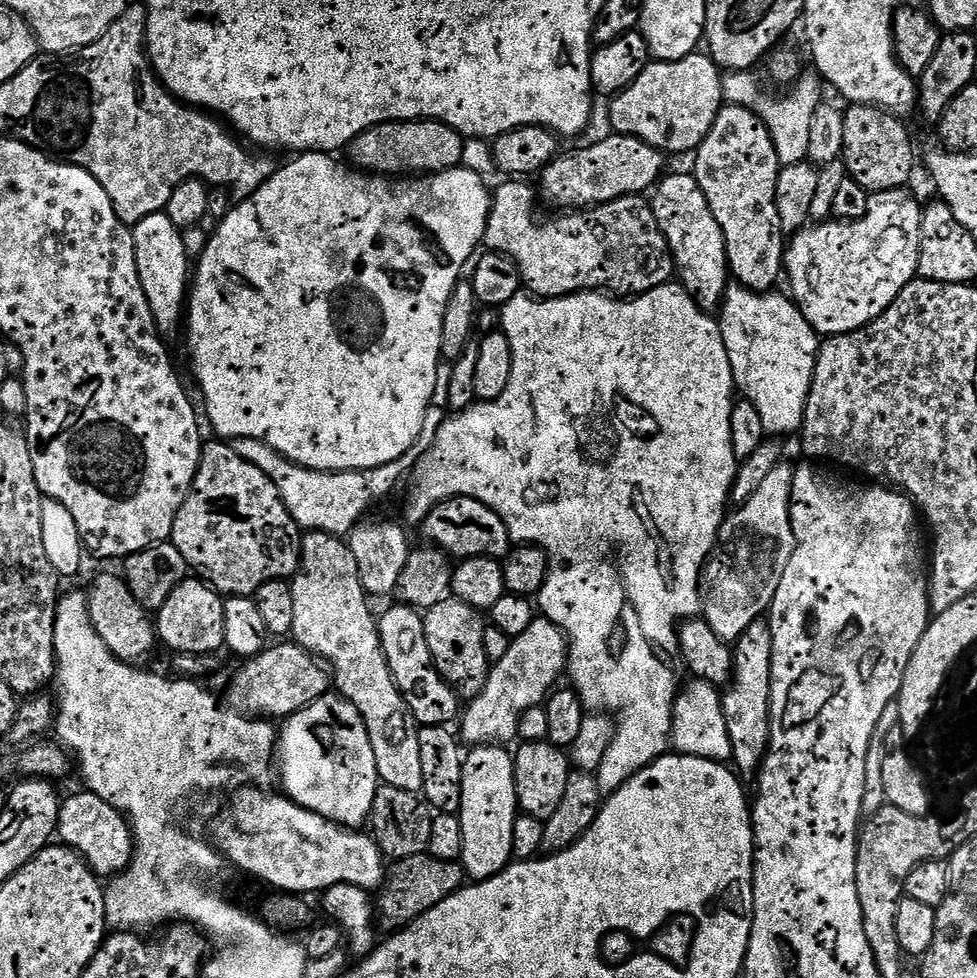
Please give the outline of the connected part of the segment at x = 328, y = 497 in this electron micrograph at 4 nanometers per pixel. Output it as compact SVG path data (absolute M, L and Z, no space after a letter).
M440 402L432 403L426 410L426 422L422 426L422 434L418 434L414 446L410 446L410 450L406 450L402 458L386 466L374 466L370 470L357 472L310 470L292 460L287 460L266 442L258 442L254 438L233 440L231 445L238 458L246 458L250 466L258 466L258 470L262 470L262 474L266 474L266 478L270 478L270 482L278 486L278 494L299 528L304 532L325 532L331 536L344 538L369 515L367 512L371 504L386 499L399 486L400 479L404 475L407 477L415 469L416 463L430 450L430 446L434 446L434 438L438 438L438 430L445 419L445 405Z

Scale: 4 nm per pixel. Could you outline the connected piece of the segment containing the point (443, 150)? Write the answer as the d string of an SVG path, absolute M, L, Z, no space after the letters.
M392 120L389 124L379 124L354 137L346 149L346 155L357 169L365 173L389 178L408 178L413 174L445 172L451 168L461 167L464 141L465 137L461 136L458 130L440 120Z

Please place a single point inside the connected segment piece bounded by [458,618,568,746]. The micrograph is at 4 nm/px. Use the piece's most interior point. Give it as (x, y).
(524, 679)

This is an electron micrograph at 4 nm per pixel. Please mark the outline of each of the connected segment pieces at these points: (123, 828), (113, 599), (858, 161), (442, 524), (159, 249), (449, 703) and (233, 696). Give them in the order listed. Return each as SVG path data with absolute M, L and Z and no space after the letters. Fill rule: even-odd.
M81 790L61 803L58 836L101 878L112 878L123 873L132 862L134 837L131 824L128 823L123 812L110 806L93 792Z
M104 572L92 580L92 585L86 588L88 598L88 613L92 619L94 630L102 642L106 642L108 649L112 651L123 664L133 666L143 665L143 660L158 648L156 625L150 613L144 609L130 594L130 586L124 581L123 575L112 572Z
M852 104L845 113L846 146L843 162L847 175L870 194L904 188L916 164L916 148L912 136L899 115L872 104Z
M456 496L452 500L445 500L433 508L432 513L424 519L422 525L425 541L441 548L453 558L467 558L470 556L491 556L503 558L513 547L512 535L506 530L506 522L490 510L482 502L469 496Z
M167 211L155 212L142 222L138 222L132 228L134 238L134 250L138 262L138 278L142 282L142 290L146 290L146 302L150 302L150 310L154 314L154 322L161 333L181 331L182 313L186 308L186 297L190 291L190 257L186 254L186 246L183 245L183 231L174 222L170 222Z
M397 603L396 608L388 608L379 613L378 623L382 650L386 654L386 662L390 666L390 674L398 686L398 690L408 703L408 709L416 719L417 725L429 728L430 726L451 725L461 715L461 697L440 677L436 663L432 661L430 646L426 646L426 630L424 617L415 608L406 604Z
M295 642L273 643L241 664L244 665L228 684L227 703L245 716L271 718L280 722L320 697L329 695L333 687L329 669Z

